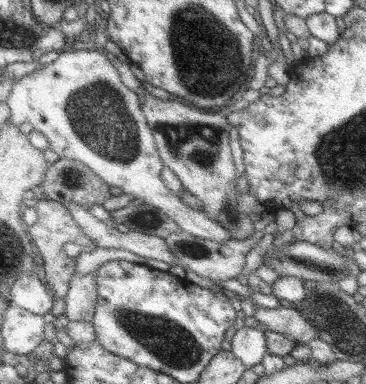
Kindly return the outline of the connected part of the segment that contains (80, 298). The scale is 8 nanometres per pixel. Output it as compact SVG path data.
M90 272L83 276L75 274L70 280L68 293L65 295L65 312L64 315L71 322L91 322L94 317L95 305L97 302L97 283L96 272Z

